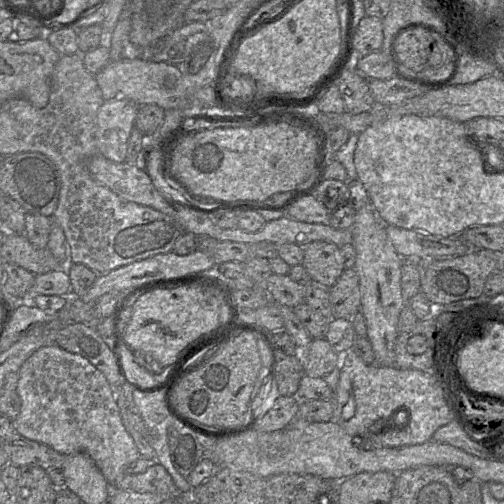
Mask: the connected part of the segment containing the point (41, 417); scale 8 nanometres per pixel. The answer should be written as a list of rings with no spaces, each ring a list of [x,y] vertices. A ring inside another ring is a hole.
[[[57,345],[45,346],[34,352],[22,364],[18,373],[16,391],[21,398],[21,409],[13,419],[17,433],[45,444],[63,455],[85,453],[96,463],[110,486],[118,483],[125,475],[124,469],[127,465],[141,457],[132,436],[123,425],[115,389],[104,374],[87,359]]]

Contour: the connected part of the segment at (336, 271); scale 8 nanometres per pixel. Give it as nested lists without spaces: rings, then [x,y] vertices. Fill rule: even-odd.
[[[315,241],[301,247],[304,249],[302,265],[312,282],[332,287],[345,270],[340,247],[324,241]]]

